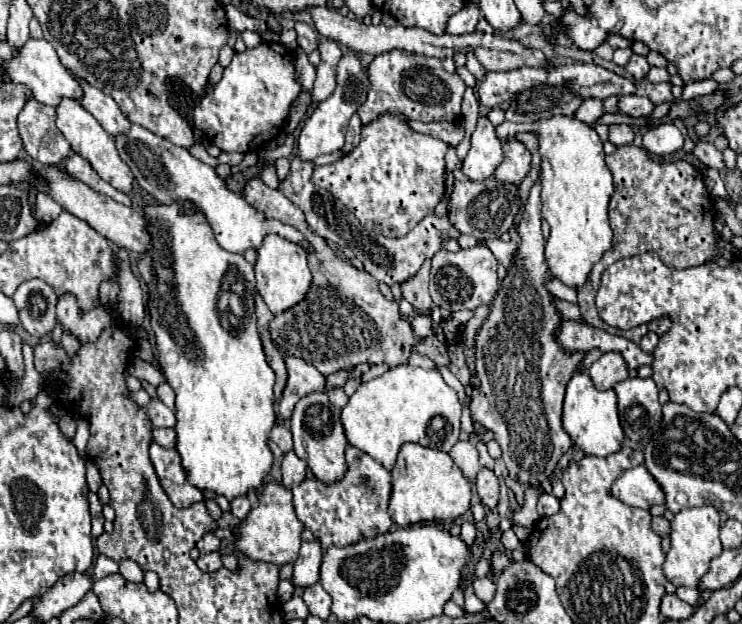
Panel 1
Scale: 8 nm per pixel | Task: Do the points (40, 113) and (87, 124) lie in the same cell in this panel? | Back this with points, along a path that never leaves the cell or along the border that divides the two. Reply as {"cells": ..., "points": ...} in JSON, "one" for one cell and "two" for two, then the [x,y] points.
{"cells":"two","points":[[55,107],[56,126],[68,141],[68,144],[70,144],[72,152]]}

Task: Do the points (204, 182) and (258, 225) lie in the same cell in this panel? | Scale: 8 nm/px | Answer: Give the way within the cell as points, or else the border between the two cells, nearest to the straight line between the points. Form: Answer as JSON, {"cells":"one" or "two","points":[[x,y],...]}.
{"cells":"one","points":[[207,189]]}

